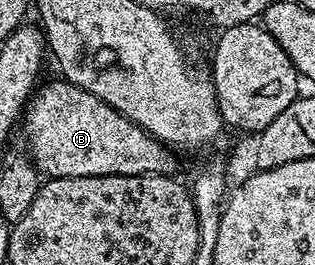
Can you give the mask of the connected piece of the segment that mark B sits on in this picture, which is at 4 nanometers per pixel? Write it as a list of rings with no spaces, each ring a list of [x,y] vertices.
[[[62,80],[42,86],[34,91],[21,119],[21,130],[23,126],[23,134],[27,137],[26,149],[40,175],[47,178],[72,178],[73,176],[174,175],[176,173],[174,158],[176,155],[172,147],[159,142],[148,130],[141,129],[136,122],[130,122],[121,112],[105,104],[105,100],[93,96],[93,92],[85,92],[85,88]]]

